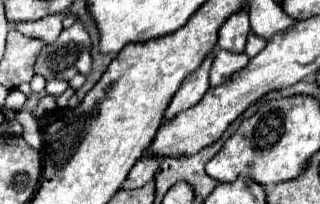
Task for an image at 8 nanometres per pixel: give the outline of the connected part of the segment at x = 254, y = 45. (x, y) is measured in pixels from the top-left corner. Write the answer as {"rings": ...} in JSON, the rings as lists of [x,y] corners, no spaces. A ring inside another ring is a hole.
{"rings":[[[250,34],[250,36],[248,36],[248,42],[246,42],[246,54],[252,58],[252,56],[256,56],[264,46],[266,46],[266,40],[264,40],[264,38],[260,38],[260,36],[256,36],[256,34]]]}

